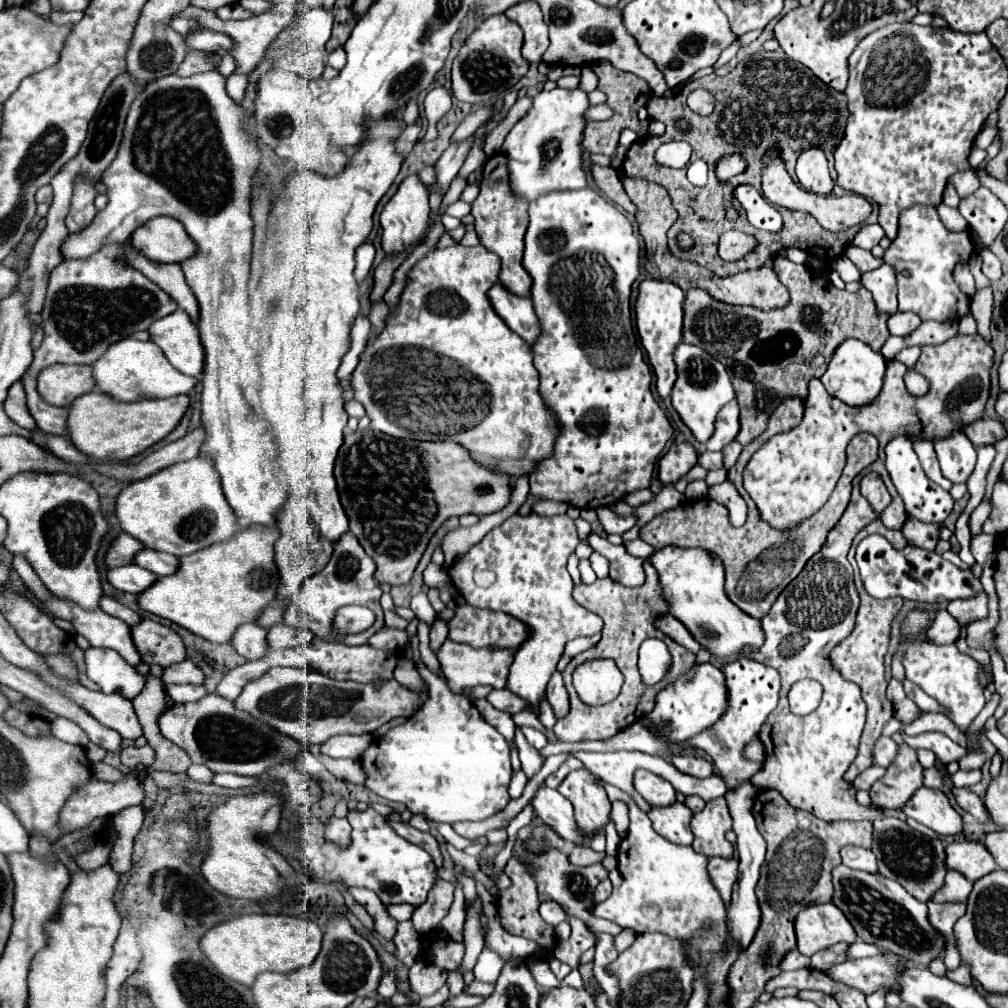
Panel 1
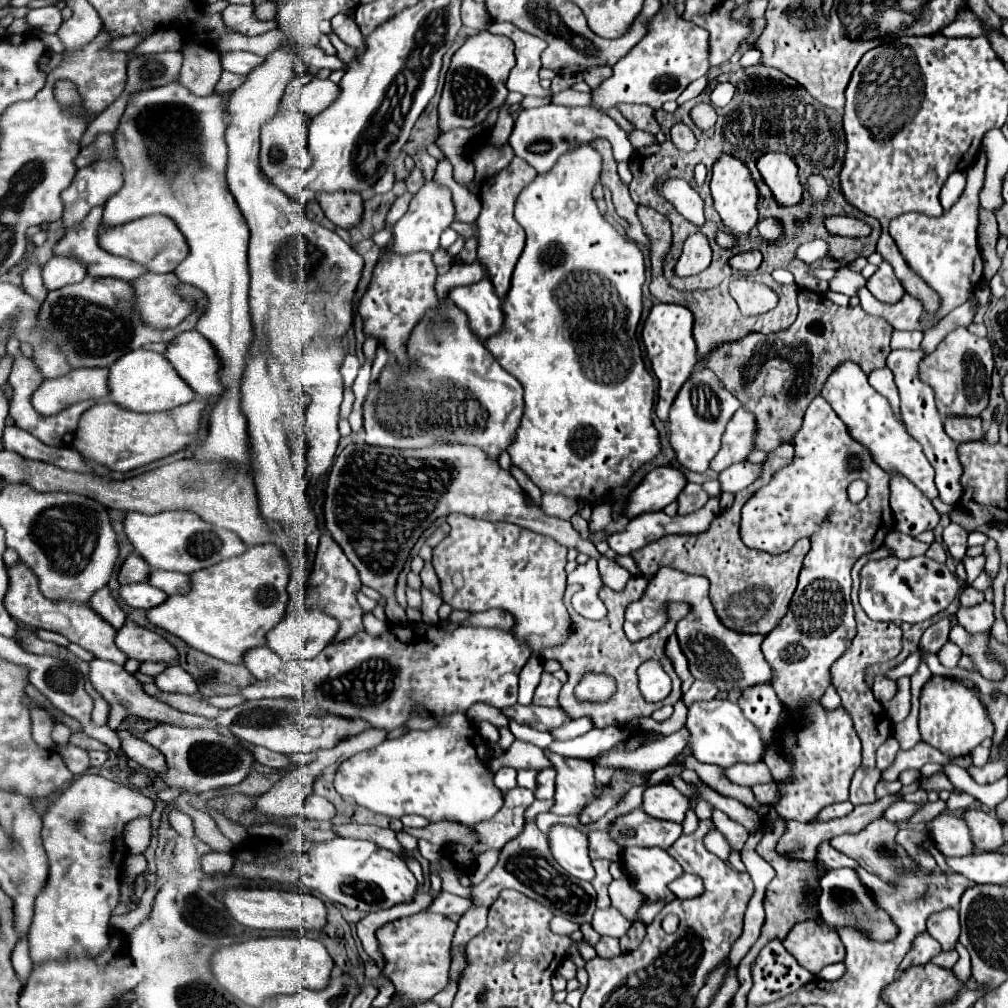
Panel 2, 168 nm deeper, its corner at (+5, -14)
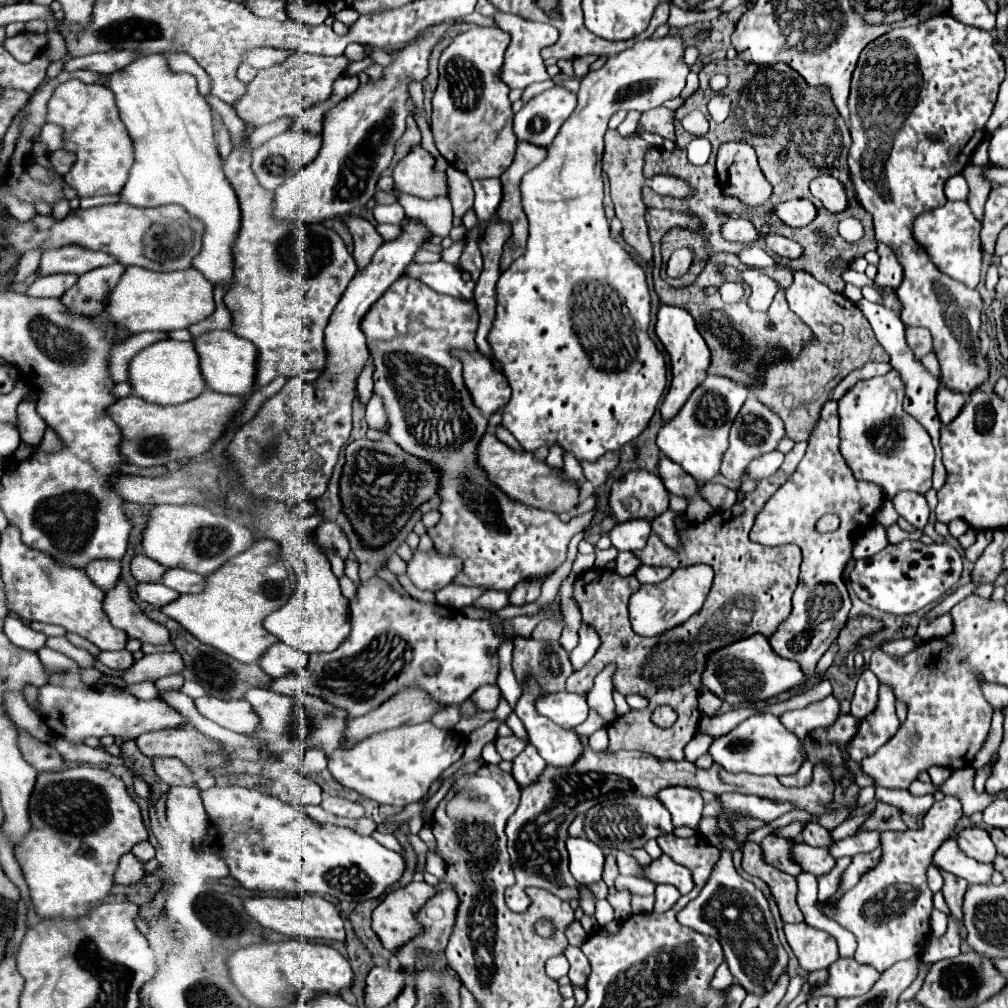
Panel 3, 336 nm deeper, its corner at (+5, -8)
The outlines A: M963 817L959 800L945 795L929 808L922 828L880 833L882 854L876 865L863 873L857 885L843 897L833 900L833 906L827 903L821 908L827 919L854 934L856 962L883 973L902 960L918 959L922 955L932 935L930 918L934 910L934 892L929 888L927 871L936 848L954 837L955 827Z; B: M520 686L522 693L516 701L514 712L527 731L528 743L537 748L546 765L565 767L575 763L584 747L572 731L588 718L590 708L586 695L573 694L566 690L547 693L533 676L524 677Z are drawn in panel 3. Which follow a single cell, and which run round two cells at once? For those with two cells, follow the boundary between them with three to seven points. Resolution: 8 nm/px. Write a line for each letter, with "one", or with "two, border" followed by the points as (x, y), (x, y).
A: one
B: two, border (548, 694), (535, 704), (536, 709), (554, 723), (572, 730)

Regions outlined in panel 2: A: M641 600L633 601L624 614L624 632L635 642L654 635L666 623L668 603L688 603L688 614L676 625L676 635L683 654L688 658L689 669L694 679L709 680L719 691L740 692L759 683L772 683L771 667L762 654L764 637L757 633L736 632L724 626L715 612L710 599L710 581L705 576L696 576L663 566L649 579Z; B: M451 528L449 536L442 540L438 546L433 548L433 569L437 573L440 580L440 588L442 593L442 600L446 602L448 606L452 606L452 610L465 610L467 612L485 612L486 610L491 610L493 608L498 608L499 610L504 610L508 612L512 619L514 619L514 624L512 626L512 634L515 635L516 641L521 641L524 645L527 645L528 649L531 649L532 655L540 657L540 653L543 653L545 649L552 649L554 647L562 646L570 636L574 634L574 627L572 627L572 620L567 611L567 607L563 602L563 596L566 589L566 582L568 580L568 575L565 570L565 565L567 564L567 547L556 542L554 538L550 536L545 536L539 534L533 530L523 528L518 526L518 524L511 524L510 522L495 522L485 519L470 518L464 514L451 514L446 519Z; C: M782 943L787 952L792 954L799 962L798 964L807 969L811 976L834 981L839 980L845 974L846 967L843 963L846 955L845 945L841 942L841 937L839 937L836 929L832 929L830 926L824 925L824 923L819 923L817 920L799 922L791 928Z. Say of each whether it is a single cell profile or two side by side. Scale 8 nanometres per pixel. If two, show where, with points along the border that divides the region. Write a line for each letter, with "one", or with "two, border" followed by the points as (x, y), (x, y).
A: one
B: one
C: two, border (842, 962), (838, 961), (824, 966), (817, 975)

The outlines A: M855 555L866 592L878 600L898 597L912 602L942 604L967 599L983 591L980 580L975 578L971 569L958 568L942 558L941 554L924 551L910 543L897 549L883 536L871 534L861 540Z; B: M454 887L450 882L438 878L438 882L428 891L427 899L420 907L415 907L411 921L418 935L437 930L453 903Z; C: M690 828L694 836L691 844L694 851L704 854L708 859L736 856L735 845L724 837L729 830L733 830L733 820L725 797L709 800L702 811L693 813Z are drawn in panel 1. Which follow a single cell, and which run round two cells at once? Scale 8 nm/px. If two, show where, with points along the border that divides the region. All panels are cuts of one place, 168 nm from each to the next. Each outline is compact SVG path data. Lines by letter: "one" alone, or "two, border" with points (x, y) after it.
A: one
B: one
C: one

